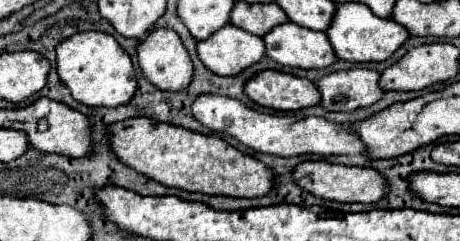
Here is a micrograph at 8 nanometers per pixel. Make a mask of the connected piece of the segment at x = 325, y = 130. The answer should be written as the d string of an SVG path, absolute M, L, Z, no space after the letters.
M200 94L192 102L192 116L210 128L212 132L228 134L236 138L246 148L252 148L260 154L274 154L274 156L302 156L302 154L316 154L316 156L330 156L330 154L360 154L364 148L356 134L348 130L346 124L328 122L316 116L272 116L262 114L240 100L216 94Z

